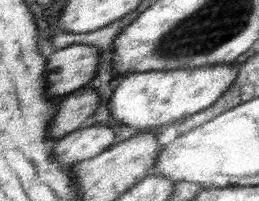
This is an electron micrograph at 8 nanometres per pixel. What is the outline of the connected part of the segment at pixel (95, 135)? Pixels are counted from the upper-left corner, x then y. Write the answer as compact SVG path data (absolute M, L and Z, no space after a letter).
M105 125L74 130L53 143L54 159L62 165L89 160L115 144L115 135L113 128Z

